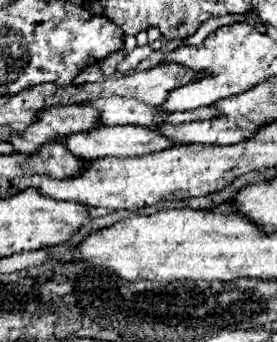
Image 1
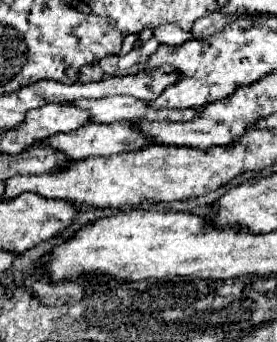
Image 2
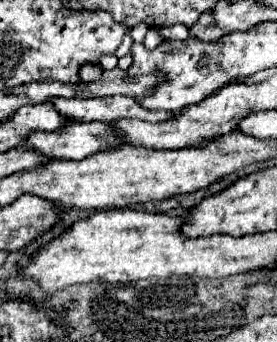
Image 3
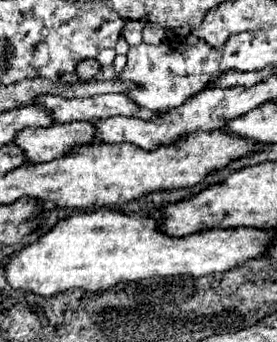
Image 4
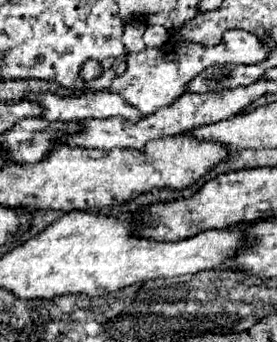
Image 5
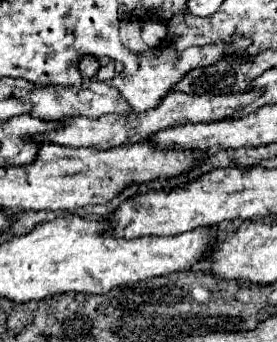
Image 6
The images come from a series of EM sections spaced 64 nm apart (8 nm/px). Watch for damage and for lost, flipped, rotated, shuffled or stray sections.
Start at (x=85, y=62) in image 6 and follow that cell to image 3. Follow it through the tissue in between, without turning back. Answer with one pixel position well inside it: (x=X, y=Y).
(x=92, y=72)

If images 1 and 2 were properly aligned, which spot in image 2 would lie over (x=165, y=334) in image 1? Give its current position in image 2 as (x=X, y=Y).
(x=161, y=330)

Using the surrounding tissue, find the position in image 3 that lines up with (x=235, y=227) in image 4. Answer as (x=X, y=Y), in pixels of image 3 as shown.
(x=235, y=229)

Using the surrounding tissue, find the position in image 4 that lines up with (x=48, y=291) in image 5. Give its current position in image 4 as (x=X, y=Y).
(x=46, y=289)

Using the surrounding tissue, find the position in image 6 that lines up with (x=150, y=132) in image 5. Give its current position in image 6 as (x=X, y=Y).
(x=149, y=131)

